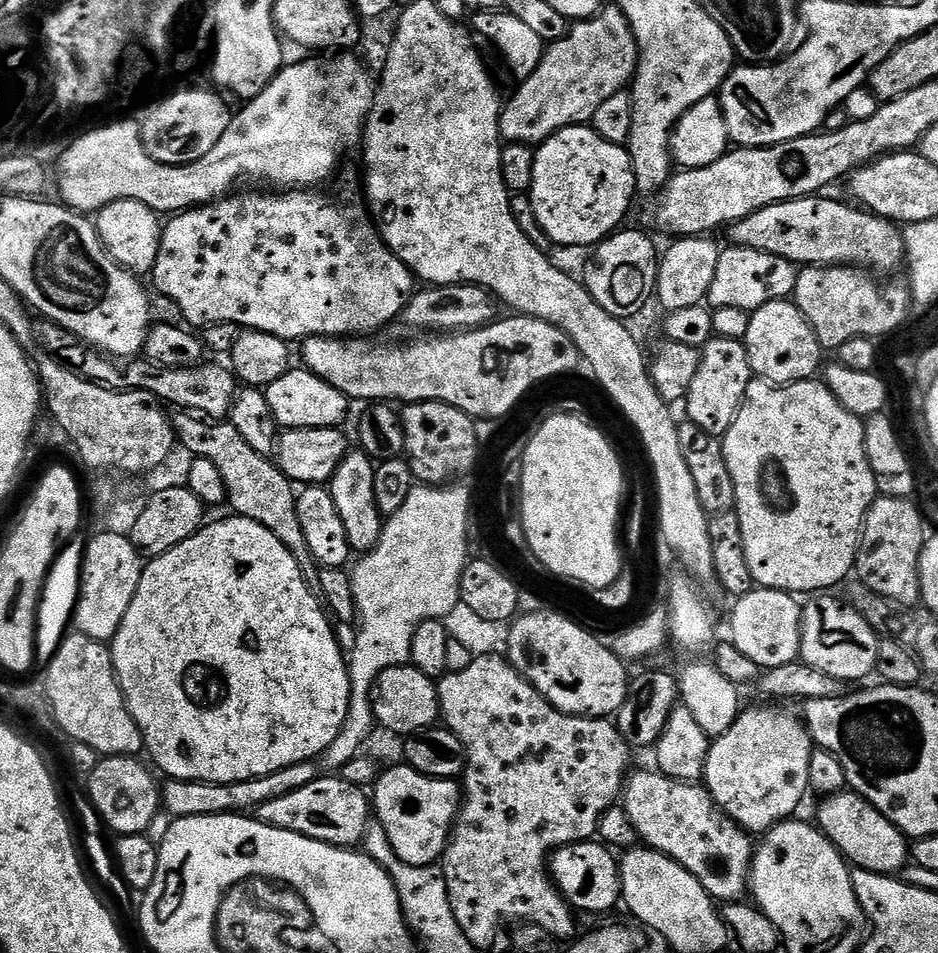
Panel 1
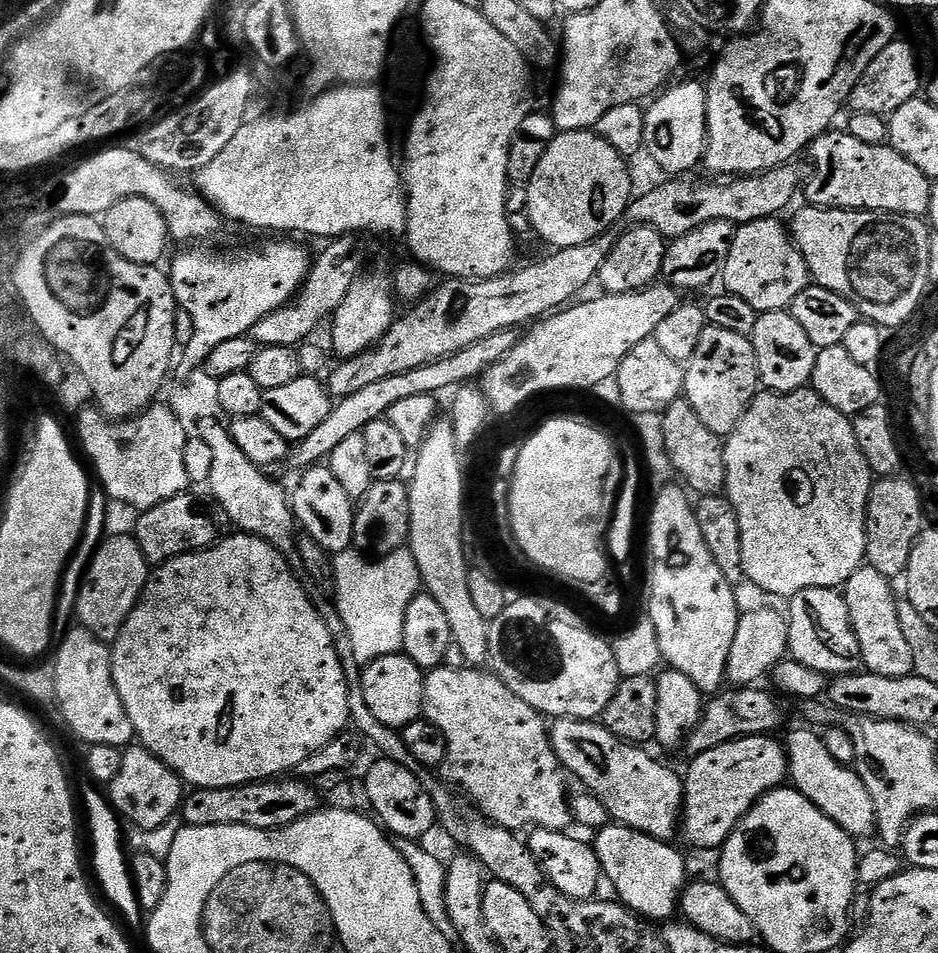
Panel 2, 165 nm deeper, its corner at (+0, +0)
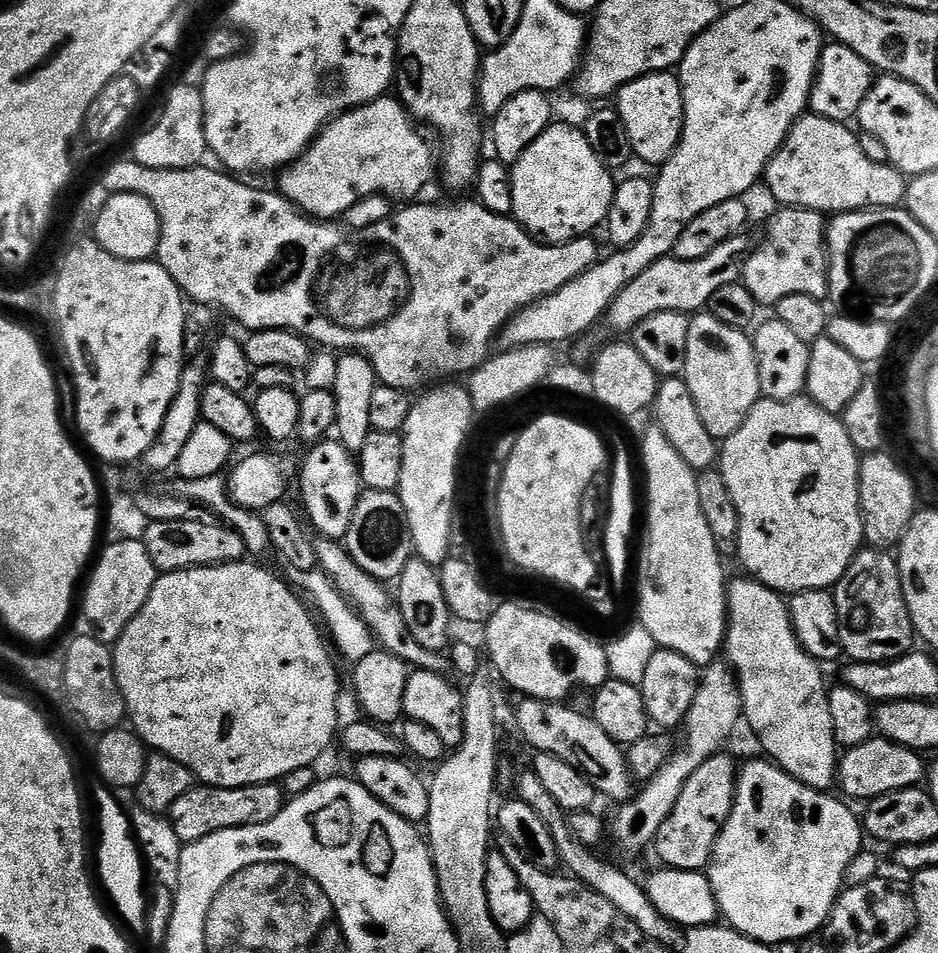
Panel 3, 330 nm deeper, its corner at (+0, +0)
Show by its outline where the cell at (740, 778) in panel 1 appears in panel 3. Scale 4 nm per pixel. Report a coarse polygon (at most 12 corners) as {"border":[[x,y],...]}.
{"border":[[711,756],[654,841],[661,865],[707,869],[738,764]]}

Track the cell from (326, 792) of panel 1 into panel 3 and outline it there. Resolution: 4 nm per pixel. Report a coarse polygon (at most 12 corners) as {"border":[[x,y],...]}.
{"border":[[279,783],[194,786],[170,819],[181,845],[262,826],[284,809]]}

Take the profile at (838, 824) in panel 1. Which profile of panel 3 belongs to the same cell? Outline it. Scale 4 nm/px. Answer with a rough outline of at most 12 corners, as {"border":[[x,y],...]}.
{"border":[[727,585],[726,660],[763,755],[838,780],[830,688],[789,601]]}

